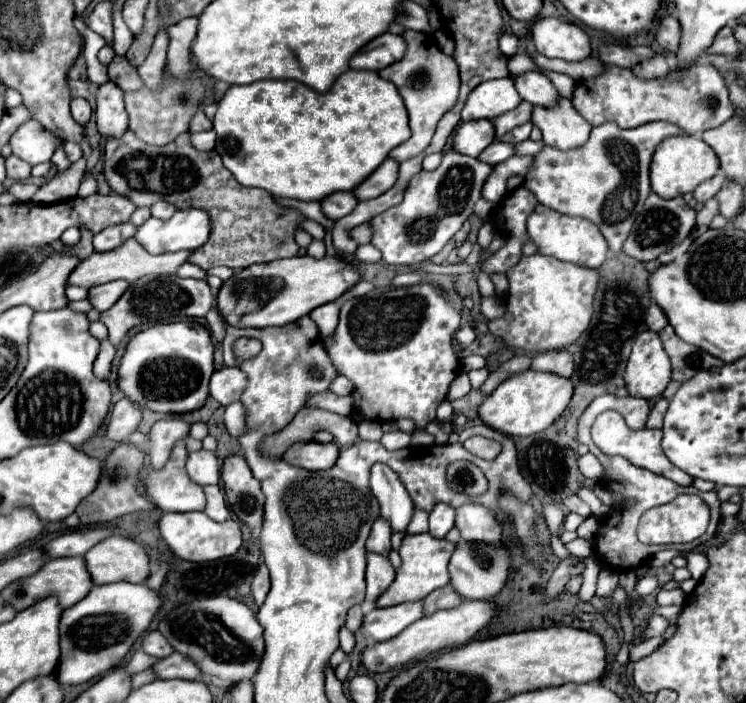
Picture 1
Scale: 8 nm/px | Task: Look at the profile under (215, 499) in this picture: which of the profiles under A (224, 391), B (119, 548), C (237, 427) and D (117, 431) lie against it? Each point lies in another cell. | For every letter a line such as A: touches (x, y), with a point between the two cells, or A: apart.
A: apart
B: apart
C: apart
D: apart

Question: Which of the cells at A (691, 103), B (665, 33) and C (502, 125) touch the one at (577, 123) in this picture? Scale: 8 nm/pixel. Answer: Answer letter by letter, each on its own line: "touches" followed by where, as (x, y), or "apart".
A: touches (581, 114)
B: apart
C: touches (531, 114)

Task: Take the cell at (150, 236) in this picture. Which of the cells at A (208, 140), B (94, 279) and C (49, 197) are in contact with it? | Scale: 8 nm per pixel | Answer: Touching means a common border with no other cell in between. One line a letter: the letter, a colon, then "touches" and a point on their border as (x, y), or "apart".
A: apart
B: touches (158, 253)
C: apart

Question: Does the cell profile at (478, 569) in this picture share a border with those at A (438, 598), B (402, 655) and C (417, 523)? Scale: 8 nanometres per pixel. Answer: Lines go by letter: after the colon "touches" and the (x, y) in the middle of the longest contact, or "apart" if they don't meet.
A: touches (456, 592)
B: touches (476, 600)
C: apart

